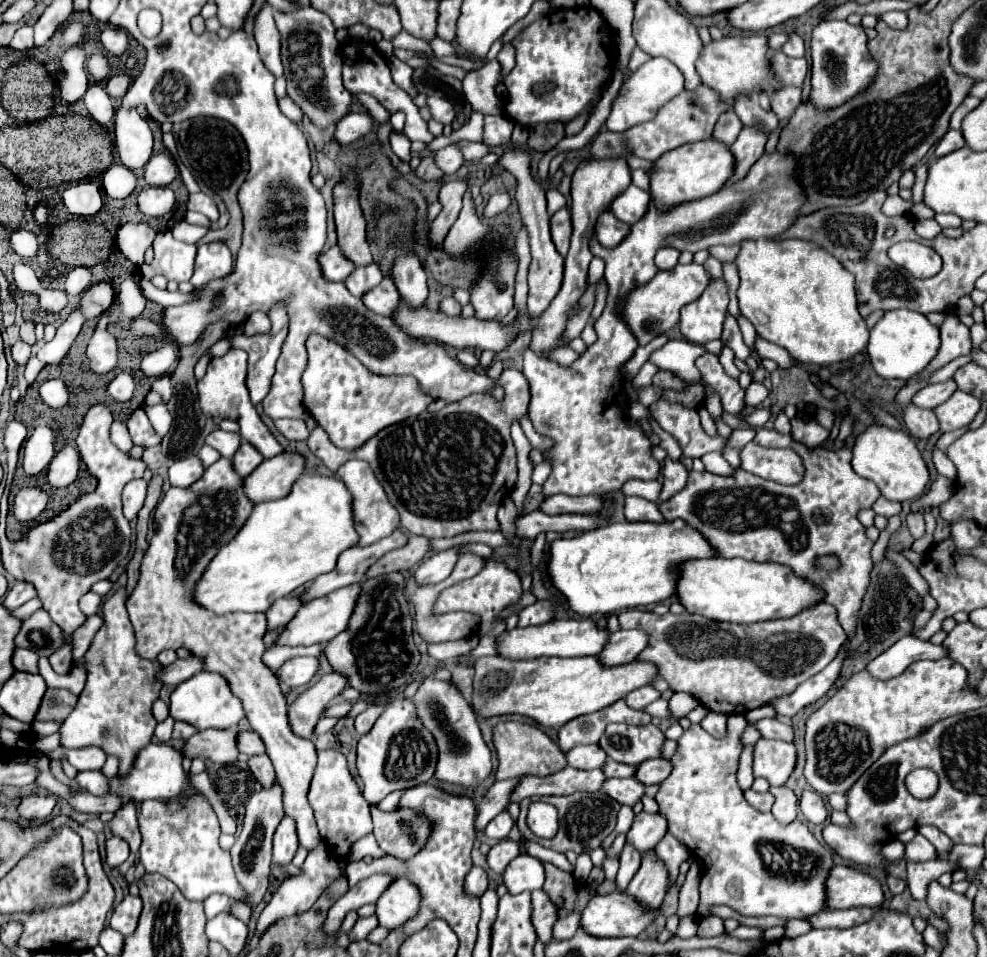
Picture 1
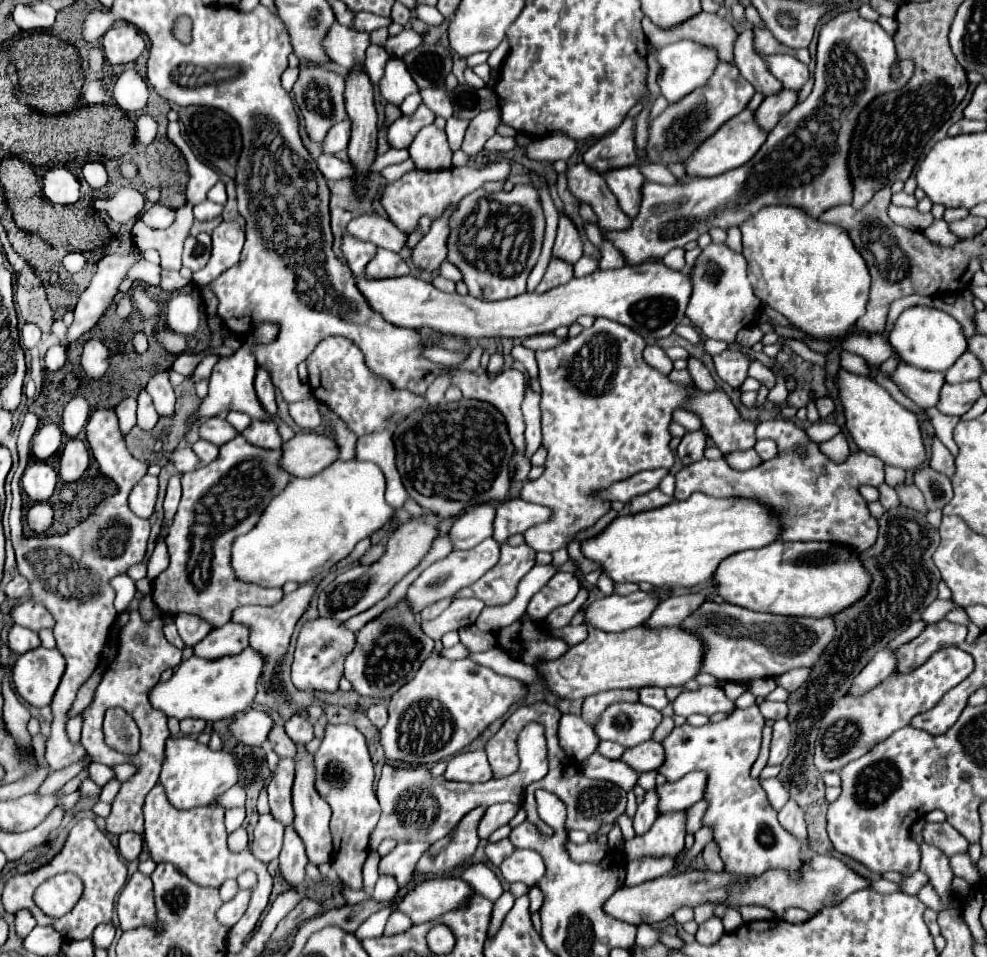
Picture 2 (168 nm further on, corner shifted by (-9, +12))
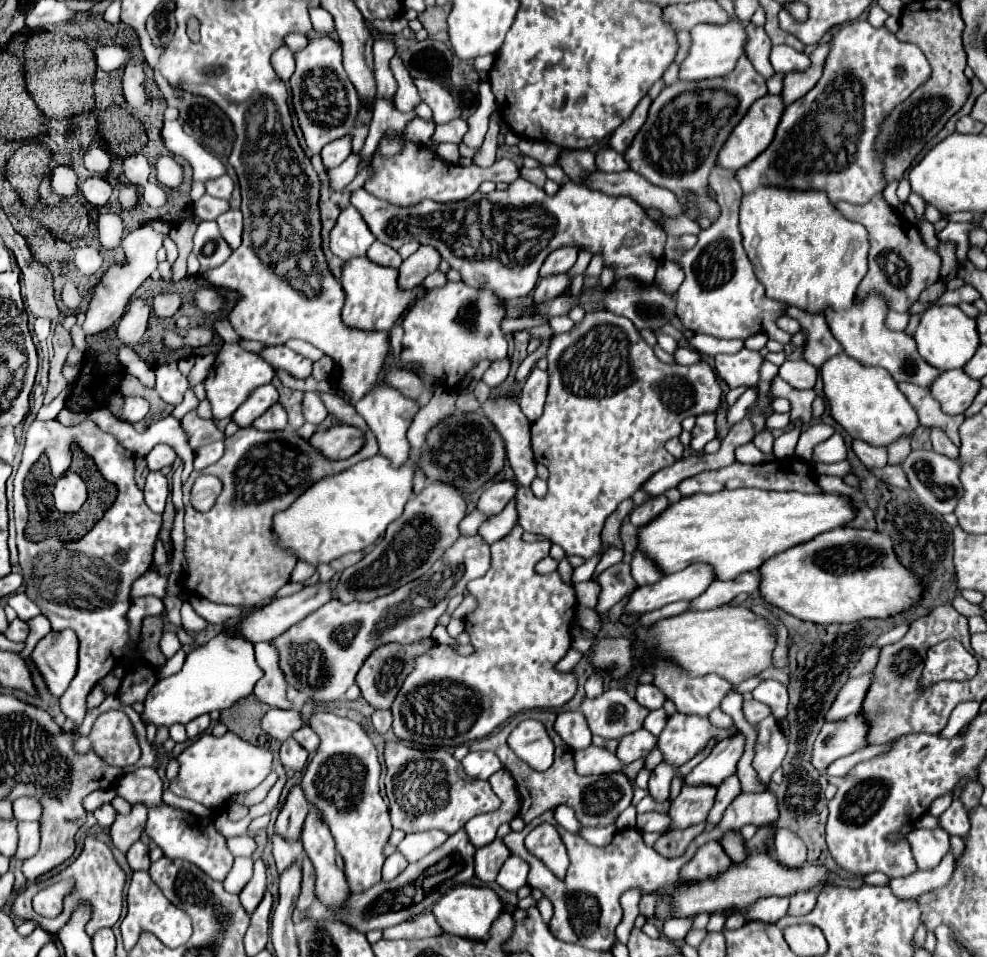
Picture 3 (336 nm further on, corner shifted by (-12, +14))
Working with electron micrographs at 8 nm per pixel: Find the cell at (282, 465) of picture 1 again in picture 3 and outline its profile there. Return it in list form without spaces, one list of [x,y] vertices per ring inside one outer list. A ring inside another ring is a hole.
[[[333,426],[327,430],[317,430],[309,444],[329,460],[345,460],[353,456],[363,446],[363,432],[353,426]]]

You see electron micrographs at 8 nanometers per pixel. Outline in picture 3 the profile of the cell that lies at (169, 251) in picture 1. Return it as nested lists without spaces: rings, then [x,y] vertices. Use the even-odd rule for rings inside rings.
[[[201,222],[197,232],[195,232],[195,242],[193,242],[193,254],[197,256],[201,264],[201,274],[205,274],[211,268],[221,266],[229,256],[231,250],[221,238],[217,224],[215,222]]]

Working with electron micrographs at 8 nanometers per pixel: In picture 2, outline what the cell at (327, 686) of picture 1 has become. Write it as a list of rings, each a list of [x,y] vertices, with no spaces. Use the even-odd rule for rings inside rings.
[[[292,716],[286,722],[286,734],[296,742],[296,744],[308,744],[314,738],[314,728],[308,718],[304,716]]]

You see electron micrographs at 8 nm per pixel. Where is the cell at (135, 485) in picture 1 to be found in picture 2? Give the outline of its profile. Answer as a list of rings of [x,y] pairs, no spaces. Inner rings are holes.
[[[146,474],[130,494],[130,510],[140,518],[150,518],[158,498],[158,478]]]

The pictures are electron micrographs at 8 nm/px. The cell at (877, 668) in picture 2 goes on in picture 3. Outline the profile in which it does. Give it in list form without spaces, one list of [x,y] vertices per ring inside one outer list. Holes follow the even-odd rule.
[[[873,670],[865,672],[861,676],[851,678],[837,694],[837,700],[833,702],[833,706],[829,708],[827,720],[837,720],[837,718],[847,718],[849,714],[855,714],[857,710],[861,710],[865,694],[869,690],[869,686],[873,684]]]

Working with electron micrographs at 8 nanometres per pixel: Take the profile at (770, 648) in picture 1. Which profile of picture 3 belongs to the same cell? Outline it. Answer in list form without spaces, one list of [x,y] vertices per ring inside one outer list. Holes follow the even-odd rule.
[[[625,562],[607,568],[599,576],[599,584],[601,584],[601,596],[597,602],[597,612],[613,608],[617,602],[621,602],[627,594],[631,594],[637,588],[637,582],[631,576],[631,566]]]

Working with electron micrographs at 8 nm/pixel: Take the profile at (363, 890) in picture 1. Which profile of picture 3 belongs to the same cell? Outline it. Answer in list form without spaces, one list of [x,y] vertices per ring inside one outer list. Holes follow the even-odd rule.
[[[429,830],[423,834],[407,834],[401,844],[397,846],[397,852],[401,852],[405,856],[405,860],[409,864],[421,860],[425,854],[429,854],[431,850],[435,850],[437,846],[441,846],[445,842],[447,834],[441,834],[441,830]]]

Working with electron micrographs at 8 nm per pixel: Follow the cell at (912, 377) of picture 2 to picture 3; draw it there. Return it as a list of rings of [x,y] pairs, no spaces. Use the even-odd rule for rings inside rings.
[[[871,292],[869,298],[865,302],[855,302],[849,310],[829,310],[827,312],[827,324],[833,332],[833,336],[841,342],[843,350],[855,358],[857,362],[861,362],[863,366],[879,366],[885,368],[895,382],[911,382],[917,384],[925,390],[929,390],[929,386],[937,380],[937,376],[941,374],[937,368],[929,366],[915,348],[913,336],[907,336],[903,332],[891,332],[885,328],[885,316],[887,316],[887,306],[885,300]]]

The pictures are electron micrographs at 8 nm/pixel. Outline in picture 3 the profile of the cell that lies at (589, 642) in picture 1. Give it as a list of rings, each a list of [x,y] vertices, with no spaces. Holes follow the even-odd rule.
[[[689,566],[681,572],[673,572],[663,576],[659,582],[651,586],[639,586],[627,600],[623,614],[647,614],[659,610],[671,602],[693,600],[703,594],[713,582],[713,572],[705,566]]]

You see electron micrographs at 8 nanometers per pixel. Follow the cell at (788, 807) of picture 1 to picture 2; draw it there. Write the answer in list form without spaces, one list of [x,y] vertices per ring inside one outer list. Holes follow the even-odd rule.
[[[788,800],[786,806],[778,812],[778,820],[786,832],[790,832],[796,840],[806,840],[806,822],[804,814],[794,800]]]

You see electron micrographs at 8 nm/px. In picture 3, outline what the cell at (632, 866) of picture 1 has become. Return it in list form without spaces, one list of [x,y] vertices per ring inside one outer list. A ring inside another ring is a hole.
[[[661,762],[651,778],[649,778],[649,796],[655,802],[667,802],[669,800],[669,786],[671,786],[671,778],[673,778],[675,770],[671,766],[665,766],[665,762]]]

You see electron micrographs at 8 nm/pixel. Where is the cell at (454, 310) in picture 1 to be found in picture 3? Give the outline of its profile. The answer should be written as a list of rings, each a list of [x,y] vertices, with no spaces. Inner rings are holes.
[[[433,272],[433,274],[429,274],[423,282],[421,282],[421,286],[425,286],[425,288],[439,288],[439,286],[445,286],[447,284],[447,276],[443,274],[443,272]]]

